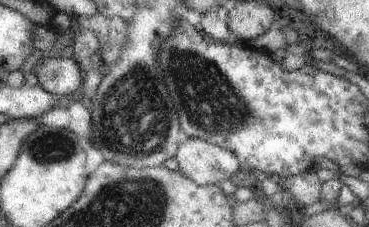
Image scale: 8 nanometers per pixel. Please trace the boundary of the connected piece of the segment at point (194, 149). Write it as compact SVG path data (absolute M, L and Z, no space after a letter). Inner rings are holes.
M185 138L175 152L177 170L200 186L220 184L239 168L236 156L199 138Z

